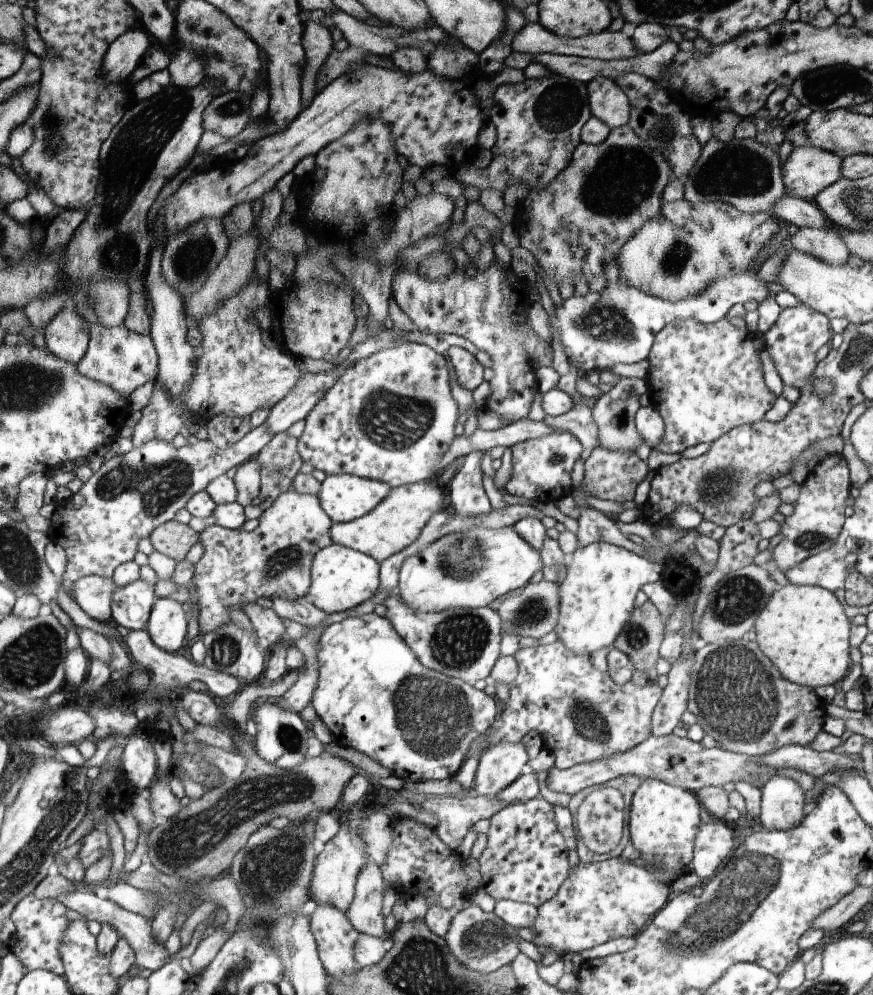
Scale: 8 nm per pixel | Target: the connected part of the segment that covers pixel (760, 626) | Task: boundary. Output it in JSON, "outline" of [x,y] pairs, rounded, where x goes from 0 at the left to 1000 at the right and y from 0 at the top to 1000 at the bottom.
{"outline":[[[908,588],[893,589],[880,603],[877,611],[866,621],[866,646],[879,659],[889,663],[889,671],[898,677],[900,683],[919,689],[936,689],[958,687],[967,683],[976,669],[974,663],[974,633],[975,622],[971,621],[967,609],[958,598],[951,593],[937,588]]]}

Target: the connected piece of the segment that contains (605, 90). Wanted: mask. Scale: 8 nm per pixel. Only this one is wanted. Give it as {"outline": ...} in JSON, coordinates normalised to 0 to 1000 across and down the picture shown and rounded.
{"outline":[[[683,76],[672,83],[677,114],[700,130],[717,126],[722,120],[722,98],[700,78]]]}

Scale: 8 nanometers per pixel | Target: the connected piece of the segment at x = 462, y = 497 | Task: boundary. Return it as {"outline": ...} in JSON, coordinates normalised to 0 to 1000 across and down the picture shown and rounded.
{"outline":[[[554,453],[534,457],[534,462],[515,486],[517,514],[529,519],[552,519],[564,515],[561,505],[552,490],[552,464]]]}

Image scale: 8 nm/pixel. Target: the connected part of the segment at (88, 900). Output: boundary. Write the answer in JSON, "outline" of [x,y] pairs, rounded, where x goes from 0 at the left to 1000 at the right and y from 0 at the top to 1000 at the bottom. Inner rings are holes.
{"outline":[[[89,894],[84,897],[72,898],[69,902],[69,906],[71,906],[76,912],[94,919],[100,925],[110,925],[110,927],[113,927],[116,930],[124,929],[124,931],[128,931],[128,933],[135,937],[136,943],[142,943],[142,945],[149,949],[151,955],[153,955],[153,971],[160,971],[160,973],[165,974],[170,973],[170,975],[176,977],[186,973],[186,971],[189,970],[188,967],[195,962],[195,959],[190,957],[189,949],[181,948],[176,943],[172,925],[168,925],[166,921],[158,918],[141,914],[135,908],[120,903],[116,897]]]}

